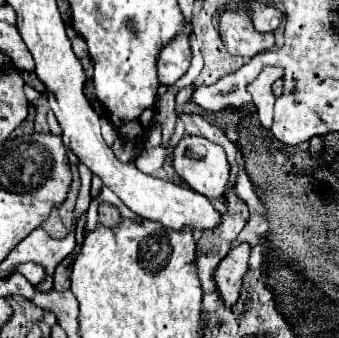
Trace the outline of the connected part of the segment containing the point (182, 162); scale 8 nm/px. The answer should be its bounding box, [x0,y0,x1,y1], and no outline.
[173,134,229,202]

